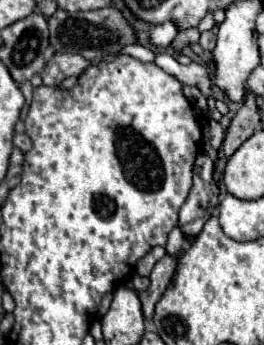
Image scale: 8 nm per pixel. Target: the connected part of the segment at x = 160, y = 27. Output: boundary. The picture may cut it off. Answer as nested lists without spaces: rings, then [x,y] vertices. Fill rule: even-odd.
[[[162,22],[150,28],[150,40],[154,46],[170,46],[170,42],[176,38],[180,32],[176,22]]]

